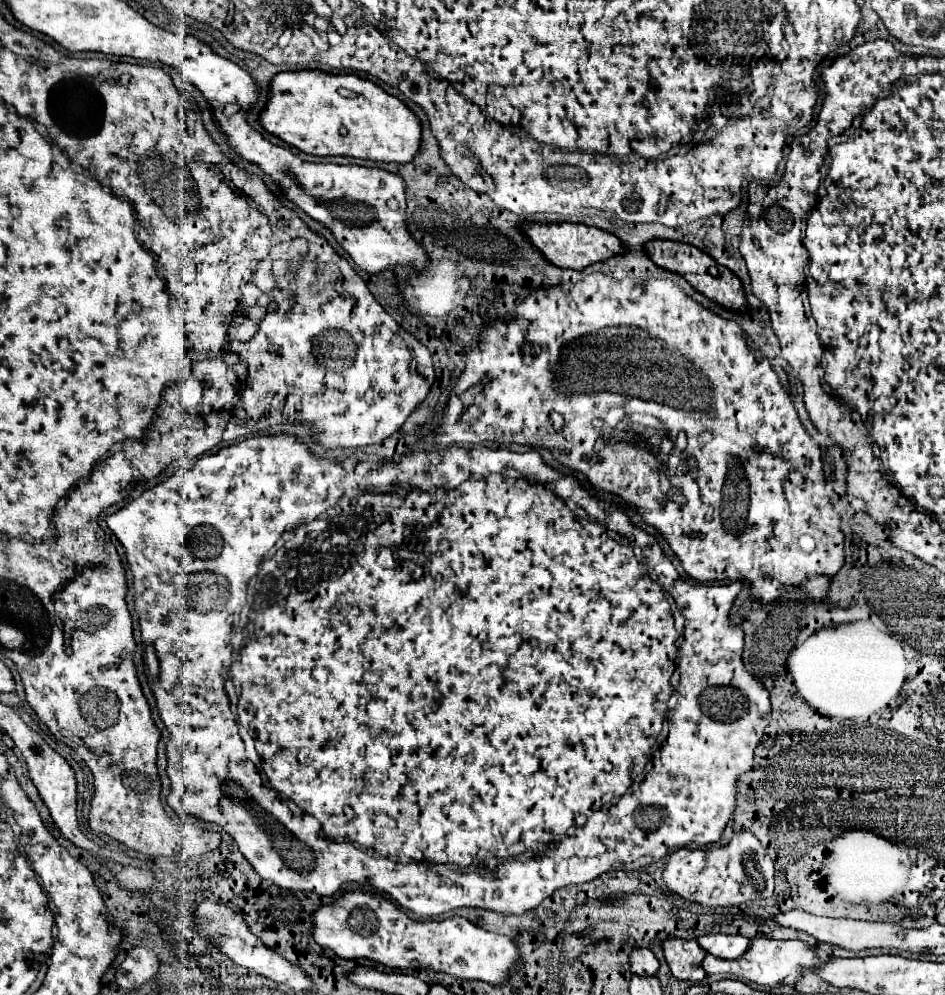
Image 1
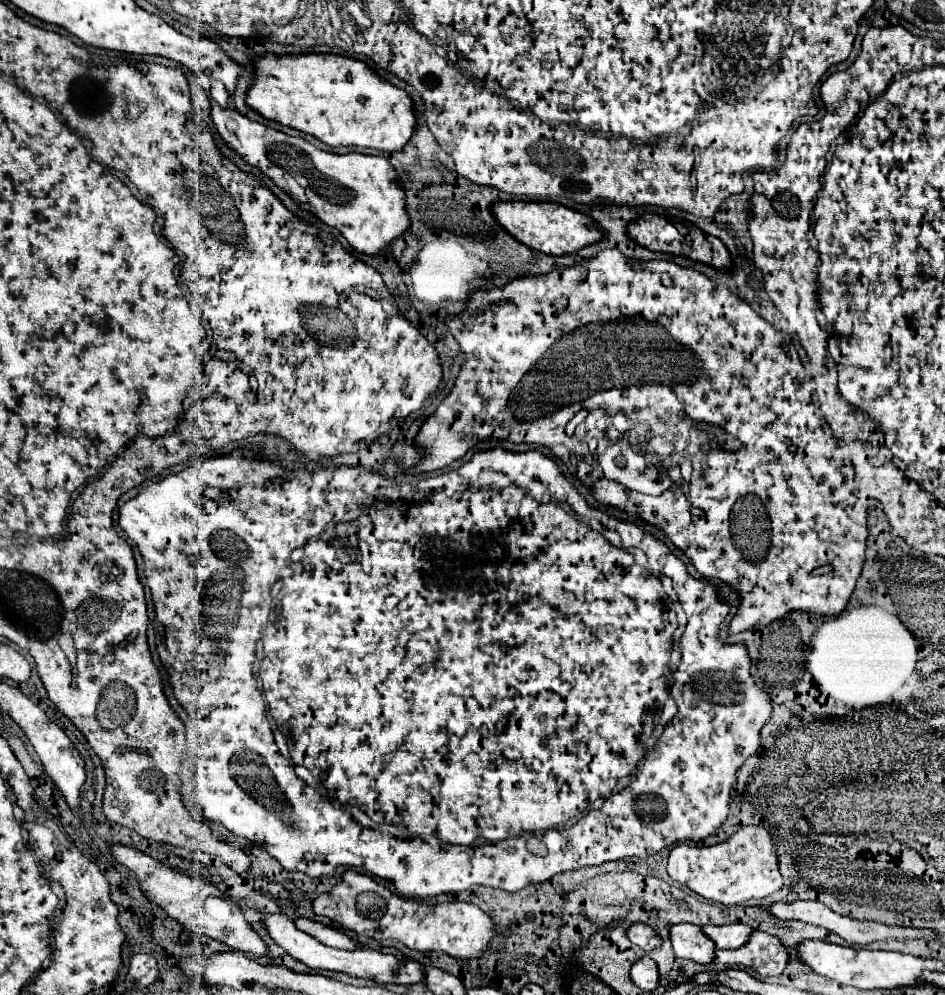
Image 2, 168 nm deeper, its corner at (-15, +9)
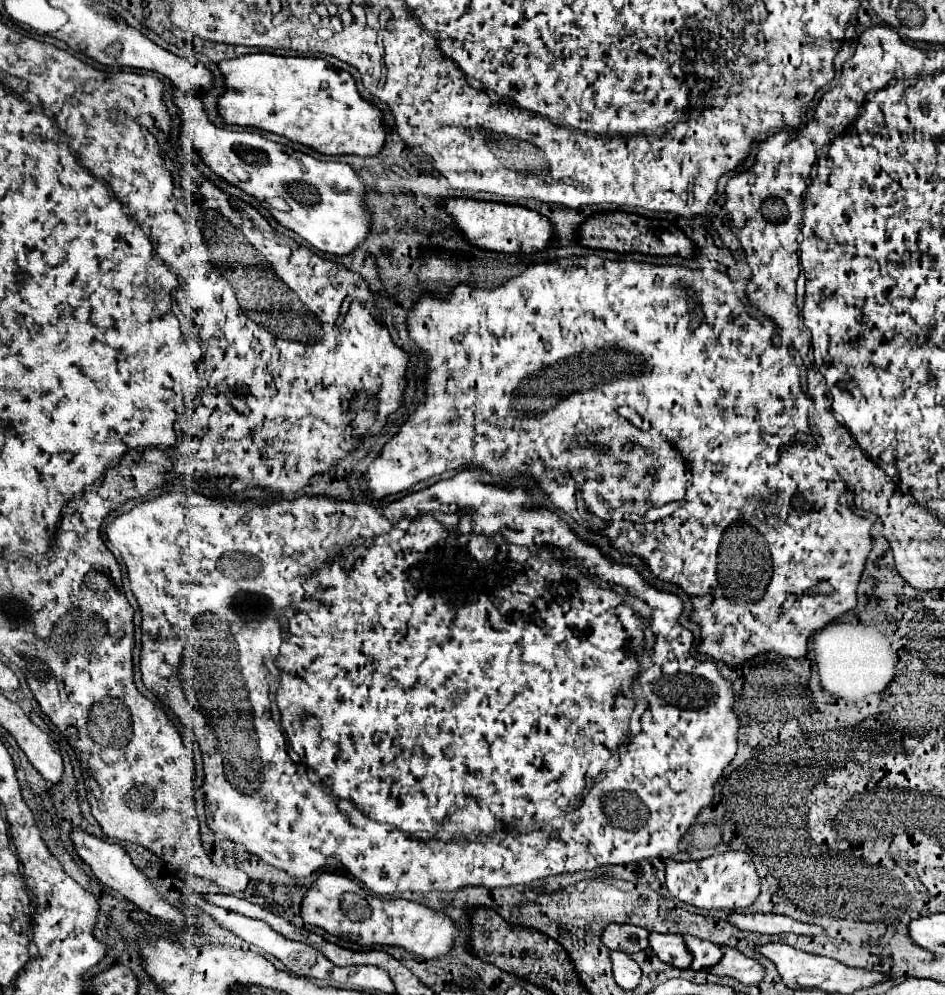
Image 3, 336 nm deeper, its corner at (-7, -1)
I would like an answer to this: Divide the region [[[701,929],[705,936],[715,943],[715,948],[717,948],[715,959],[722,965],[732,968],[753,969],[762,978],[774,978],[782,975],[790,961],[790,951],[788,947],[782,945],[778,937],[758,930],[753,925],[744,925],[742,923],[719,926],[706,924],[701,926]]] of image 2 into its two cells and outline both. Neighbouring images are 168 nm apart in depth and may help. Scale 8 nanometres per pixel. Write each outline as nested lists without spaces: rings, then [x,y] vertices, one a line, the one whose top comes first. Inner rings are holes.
[[[742,923],[719,926],[706,924],[701,926],[701,929],[705,936],[715,943],[715,948],[719,950],[734,950],[747,943],[747,939],[749,939],[755,927]]]
[[[755,928],[745,945],[734,950],[717,949],[715,959],[728,967],[753,969],[762,978],[774,978],[781,976],[787,967],[789,952],[778,937]]]

